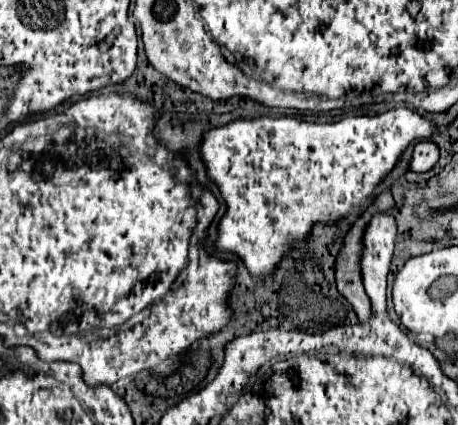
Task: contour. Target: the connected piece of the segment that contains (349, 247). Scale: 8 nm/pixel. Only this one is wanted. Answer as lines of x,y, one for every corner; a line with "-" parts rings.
389,191
377,195
373,203
361,213
361,217
355,219
347,235
343,237
343,247
335,259
335,281
339,293
353,305
359,321
367,321
371,315
371,303
363,289
363,281
359,277
359,251
361,251
361,233
377,211
391,211
393,209
393,197

